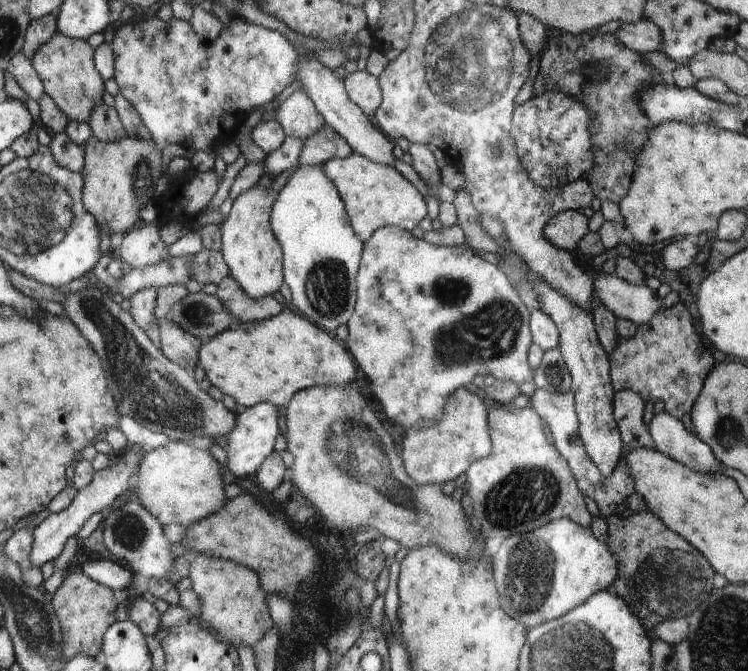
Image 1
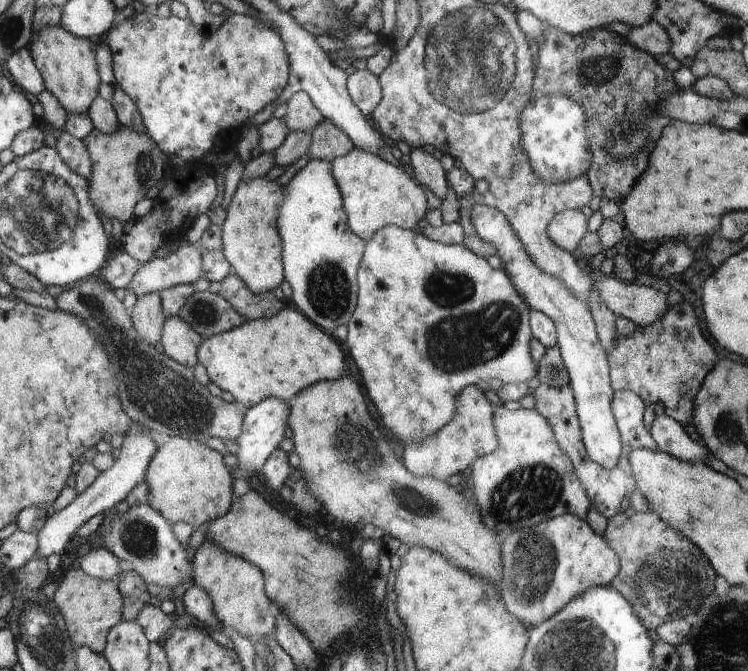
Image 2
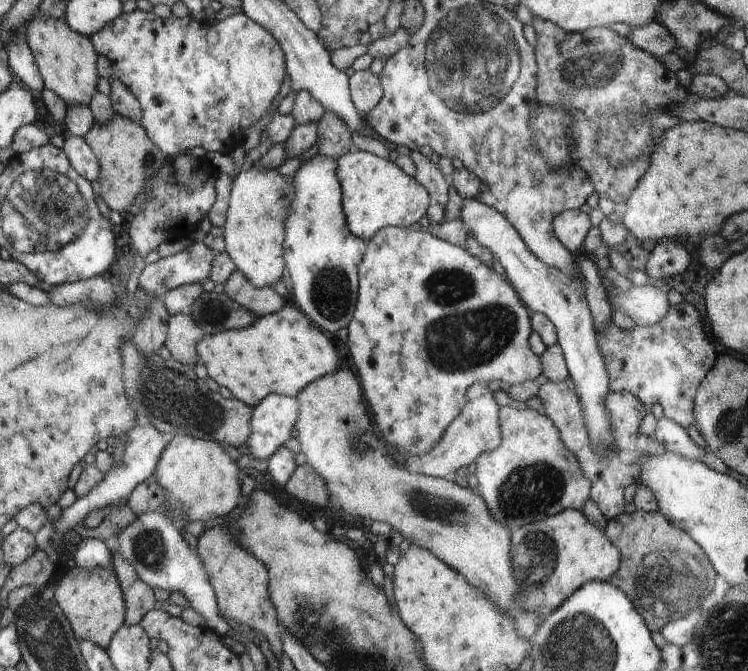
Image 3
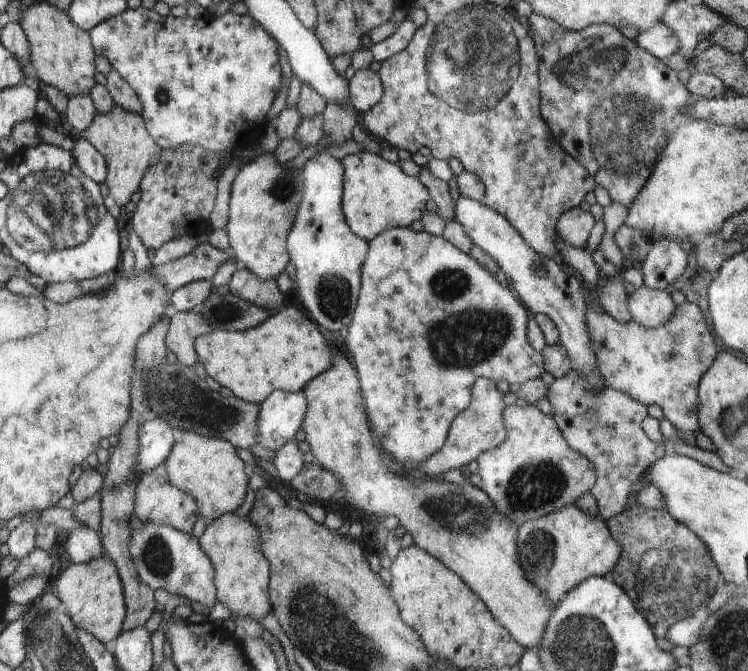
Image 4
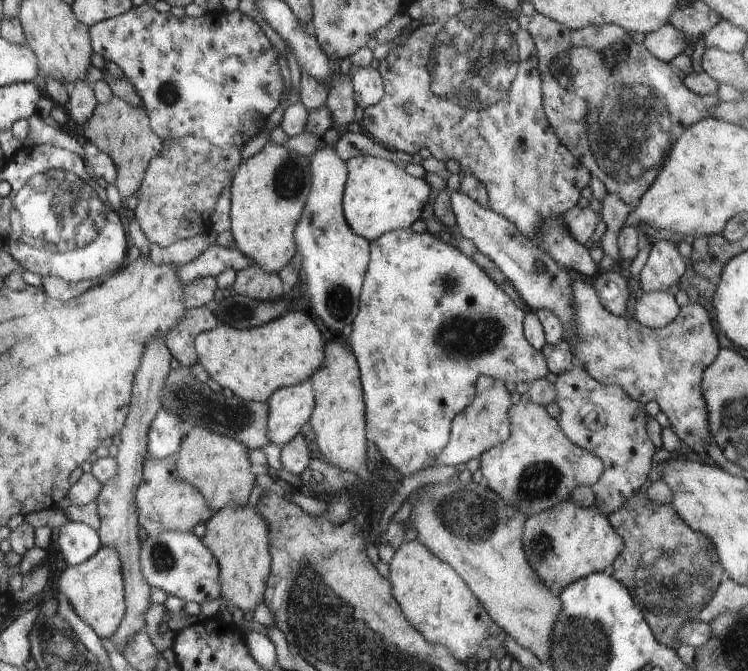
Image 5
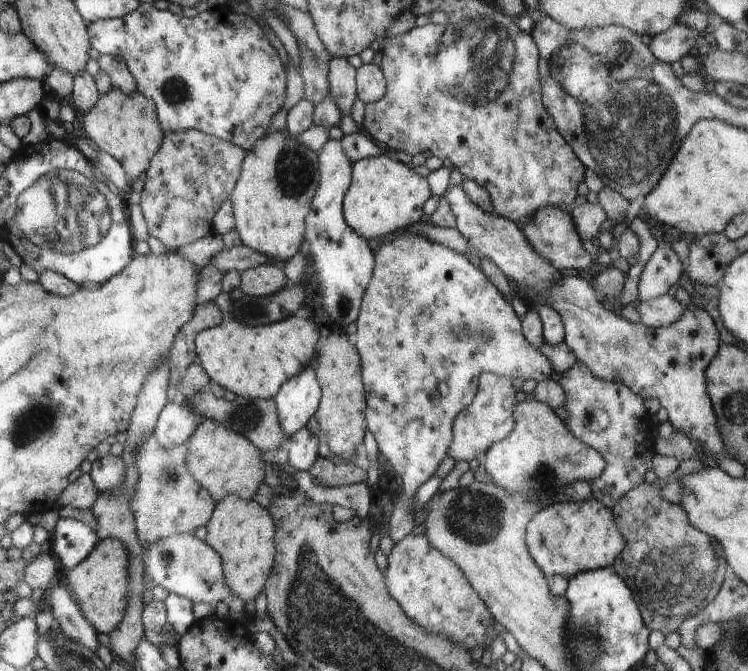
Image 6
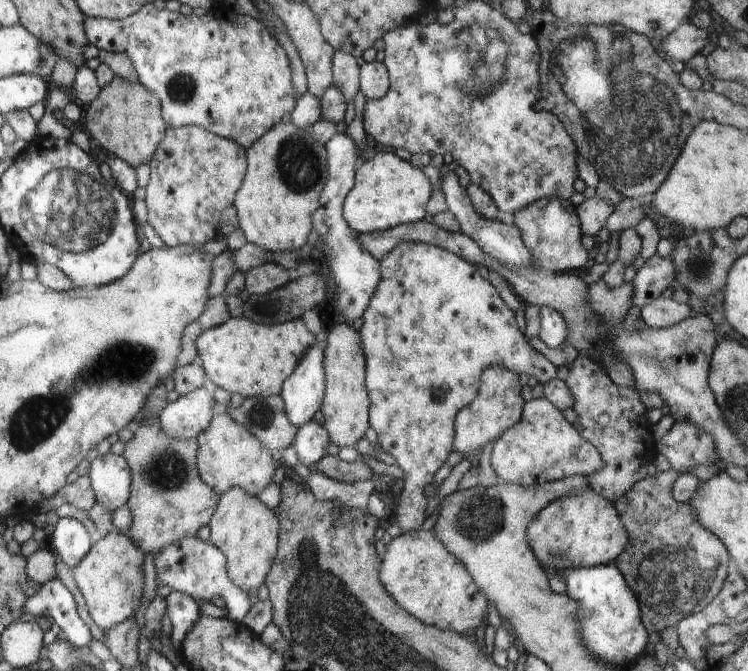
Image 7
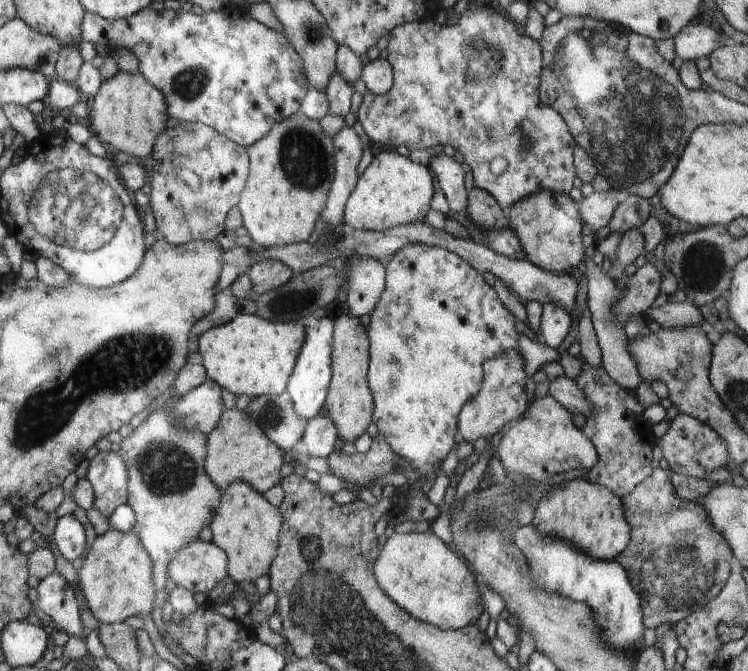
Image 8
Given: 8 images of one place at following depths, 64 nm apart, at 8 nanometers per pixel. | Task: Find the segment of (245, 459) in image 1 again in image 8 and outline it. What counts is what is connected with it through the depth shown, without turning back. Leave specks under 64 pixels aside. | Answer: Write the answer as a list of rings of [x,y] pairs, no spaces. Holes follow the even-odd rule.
[[[325,315],[317,322],[317,326],[306,326],[306,341],[301,354],[297,358],[296,368],[293,370],[292,376],[289,378],[289,385],[286,386],[292,402],[294,402],[294,410],[298,412],[300,418],[308,418],[316,416],[320,412],[320,408],[324,406],[324,398],[326,398],[326,390],[329,390],[333,382],[333,350],[334,350],[334,321],[330,316]]]

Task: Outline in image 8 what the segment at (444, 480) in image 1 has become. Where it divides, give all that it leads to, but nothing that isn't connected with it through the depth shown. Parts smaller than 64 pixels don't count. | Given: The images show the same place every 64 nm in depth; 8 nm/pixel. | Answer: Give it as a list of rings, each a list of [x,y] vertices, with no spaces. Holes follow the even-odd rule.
[[[514,352],[502,354],[498,358],[490,358],[484,365],[484,384],[480,392],[469,402],[466,402],[458,415],[457,434],[462,436],[463,442],[475,442],[478,438],[490,441],[504,424],[520,420],[526,412],[526,398],[524,396],[524,358],[514,358]]]

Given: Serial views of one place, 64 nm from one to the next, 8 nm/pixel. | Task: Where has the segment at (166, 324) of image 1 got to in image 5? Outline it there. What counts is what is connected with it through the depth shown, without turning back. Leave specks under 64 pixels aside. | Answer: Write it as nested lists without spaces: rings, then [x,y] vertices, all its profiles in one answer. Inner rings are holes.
[[[202,306],[186,309],[182,322],[178,322],[174,330],[170,330],[165,340],[170,354],[178,360],[181,367],[190,369],[199,362],[194,344],[195,338],[217,325],[216,316],[212,314],[210,308]]]

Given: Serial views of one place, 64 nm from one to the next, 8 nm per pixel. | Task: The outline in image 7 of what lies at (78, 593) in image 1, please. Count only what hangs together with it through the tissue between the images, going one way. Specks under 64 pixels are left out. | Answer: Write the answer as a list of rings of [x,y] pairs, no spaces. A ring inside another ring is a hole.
[[[114,531],[95,542],[90,554],[73,569],[77,586],[81,589],[91,618],[104,630],[133,617],[141,606],[144,592],[145,553],[128,535]]]

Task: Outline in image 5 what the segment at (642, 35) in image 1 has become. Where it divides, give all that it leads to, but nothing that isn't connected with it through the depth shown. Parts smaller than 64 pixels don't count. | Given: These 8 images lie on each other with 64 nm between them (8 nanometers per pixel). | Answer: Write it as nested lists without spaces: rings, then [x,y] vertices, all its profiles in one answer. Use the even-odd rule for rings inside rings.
[[[670,24],[662,26],[656,32],[645,34],[644,46],[664,62],[672,62],[672,58],[680,56],[689,48],[680,28],[674,28]]]

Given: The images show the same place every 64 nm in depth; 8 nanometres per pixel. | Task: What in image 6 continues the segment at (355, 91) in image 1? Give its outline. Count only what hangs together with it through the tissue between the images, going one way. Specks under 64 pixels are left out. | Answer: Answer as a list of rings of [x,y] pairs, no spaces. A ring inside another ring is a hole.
[[[362,64],[356,71],[357,97],[365,104],[376,102],[386,94],[386,80],[381,66]]]

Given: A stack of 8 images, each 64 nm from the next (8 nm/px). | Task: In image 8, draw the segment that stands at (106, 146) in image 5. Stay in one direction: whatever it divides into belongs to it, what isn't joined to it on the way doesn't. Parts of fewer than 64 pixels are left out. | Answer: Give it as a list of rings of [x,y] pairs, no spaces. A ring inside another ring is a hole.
[[[118,71],[114,78],[104,82],[100,92],[91,102],[92,132],[101,141],[108,142],[121,154],[121,159],[141,162],[148,158],[156,145],[157,137],[168,125],[169,103],[162,90],[152,86],[142,72]]]

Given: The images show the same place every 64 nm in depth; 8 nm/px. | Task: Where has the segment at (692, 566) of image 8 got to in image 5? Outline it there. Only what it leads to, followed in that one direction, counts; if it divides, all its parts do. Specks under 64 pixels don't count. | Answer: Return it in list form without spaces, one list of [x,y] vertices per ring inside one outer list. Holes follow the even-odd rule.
[[[648,492],[632,495],[607,518],[625,543],[624,552],[612,564],[611,574],[629,590],[637,606],[642,609],[642,614],[645,614],[646,622],[657,635],[656,638],[663,645],[671,646],[682,625],[693,620],[721,588],[726,570],[722,568],[718,550],[706,534],[700,534],[689,527],[674,510],[674,506],[652,502]]]

